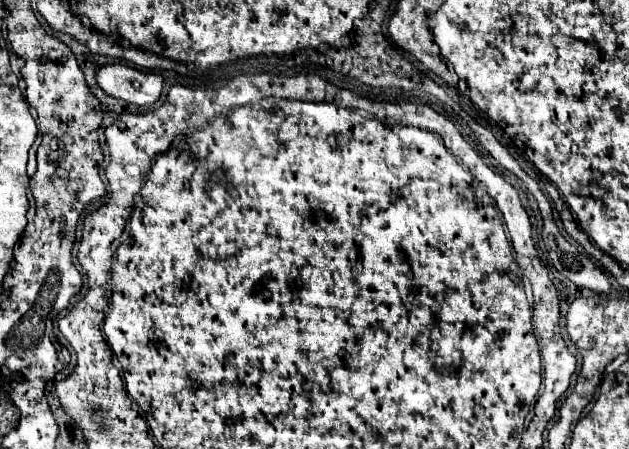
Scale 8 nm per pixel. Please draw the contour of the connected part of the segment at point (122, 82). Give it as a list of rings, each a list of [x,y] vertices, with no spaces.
[[[105,64],[97,70],[97,84],[109,96],[135,106],[155,104],[163,90],[163,78],[149,70],[131,68],[127,64]]]

